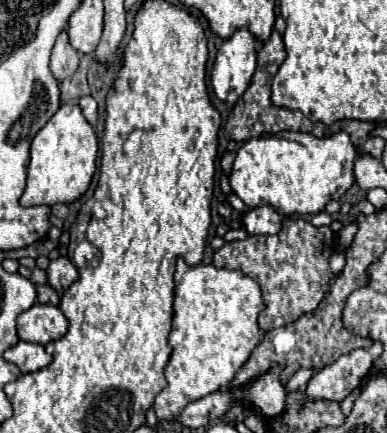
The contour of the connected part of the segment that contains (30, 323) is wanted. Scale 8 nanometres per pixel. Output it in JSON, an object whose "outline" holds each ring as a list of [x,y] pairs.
{"outline":[[[35,302],[29,310],[19,314],[17,318],[17,332],[19,338],[25,342],[35,344],[49,344],[59,340],[69,328],[67,318],[61,314],[57,306]]]}

